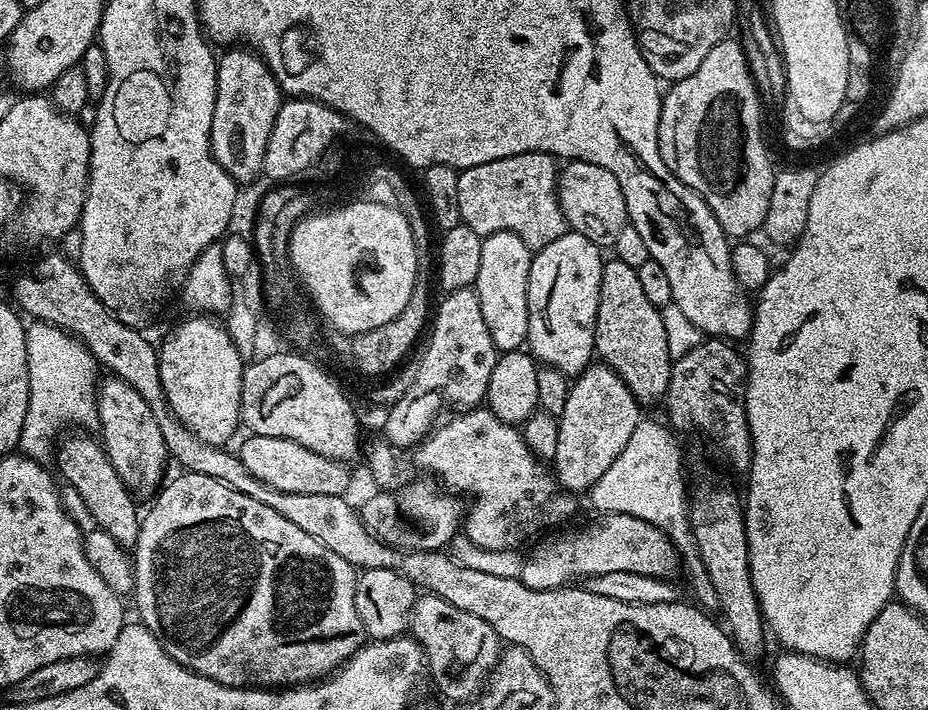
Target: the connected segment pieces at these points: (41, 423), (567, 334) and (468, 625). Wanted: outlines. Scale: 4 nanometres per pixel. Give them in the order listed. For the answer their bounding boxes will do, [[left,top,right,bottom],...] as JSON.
[[19,322,98,461],[526,230,606,378],[410,595,492,677]]

